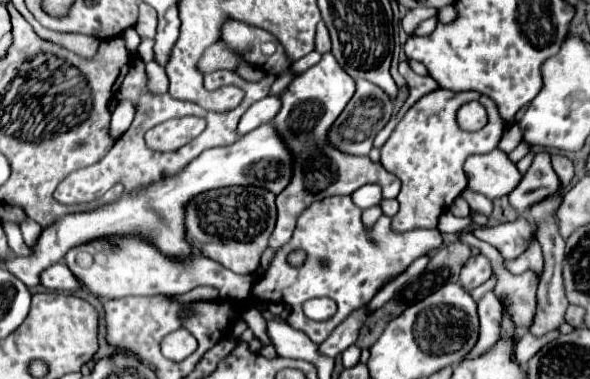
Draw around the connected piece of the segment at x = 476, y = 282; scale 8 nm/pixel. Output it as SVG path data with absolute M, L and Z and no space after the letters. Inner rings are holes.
M472 256L466 264L464 264L464 268L462 268L462 272L460 272L460 284L470 292L470 290L474 290L476 286L480 286L480 284L484 284L488 278L492 276L492 266L490 266L490 260L486 258L486 256Z

